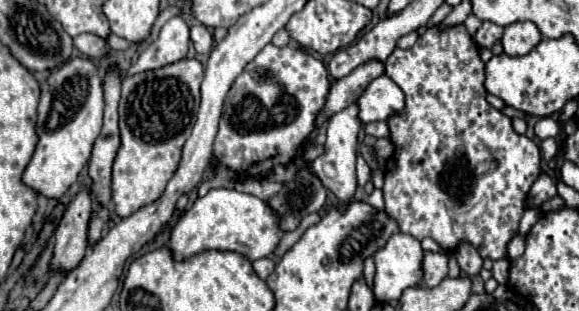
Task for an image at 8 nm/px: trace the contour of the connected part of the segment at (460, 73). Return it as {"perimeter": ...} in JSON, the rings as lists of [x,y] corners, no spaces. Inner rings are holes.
{"perimeter":[[[433,25],[433,27],[427,27],[427,31],[417,39],[417,43],[409,49],[395,49],[387,61],[385,61],[385,75],[389,79],[393,79],[401,91],[405,93],[405,109],[393,117],[389,117],[387,125],[389,125],[389,141],[393,143],[395,147],[395,153],[393,153],[393,161],[395,161],[395,167],[389,169],[385,173],[385,185],[383,185],[383,195],[385,195],[385,211],[399,221],[399,227],[401,227],[401,233],[407,233],[407,235],[413,235],[415,239],[425,239],[425,237],[431,237],[433,241],[439,243],[441,249],[445,251],[455,251],[461,243],[471,243],[477,251],[481,251],[481,257],[483,259],[491,259],[491,261],[497,261],[497,259],[507,259],[507,245],[509,241],[517,235],[519,231],[519,221],[521,221],[521,215],[525,211],[525,199],[527,199],[527,193],[533,185],[533,181],[539,177],[541,173],[541,153],[539,153],[539,147],[535,145],[535,141],[531,141],[529,137],[525,135],[519,135],[515,133],[513,125],[511,125],[511,119],[507,115],[503,115],[501,111],[497,111],[493,105],[487,103],[485,95],[485,87],[483,87],[483,81],[485,81],[485,71],[483,71],[485,63],[481,61],[479,57],[479,49],[477,45],[473,43],[471,35],[467,33],[465,25],[453,25],[453,27],[447,27],[447,29],[441,29],[439,25]]]}

